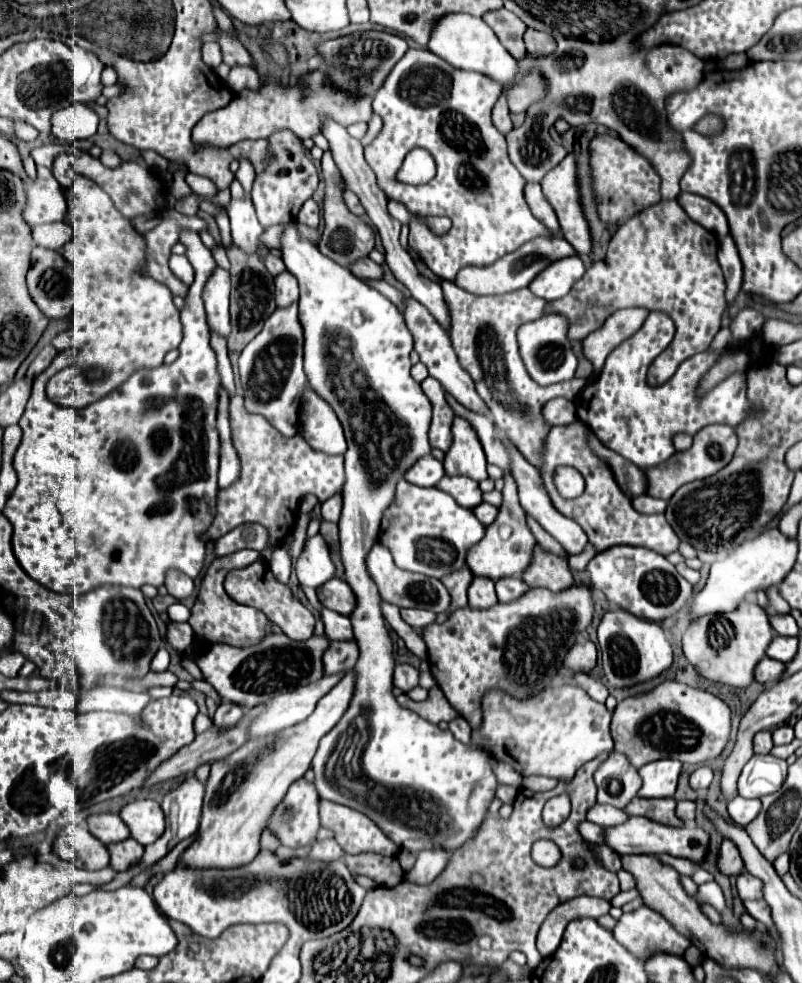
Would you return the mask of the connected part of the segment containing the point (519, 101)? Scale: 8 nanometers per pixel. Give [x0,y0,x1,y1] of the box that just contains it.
[509,73,545,113]

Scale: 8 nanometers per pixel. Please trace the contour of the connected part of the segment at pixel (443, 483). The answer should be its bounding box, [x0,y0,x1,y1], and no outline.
[437,475,481,509]

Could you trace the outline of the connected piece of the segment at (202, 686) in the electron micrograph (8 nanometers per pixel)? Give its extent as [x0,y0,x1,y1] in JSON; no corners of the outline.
[191,680,221,705]

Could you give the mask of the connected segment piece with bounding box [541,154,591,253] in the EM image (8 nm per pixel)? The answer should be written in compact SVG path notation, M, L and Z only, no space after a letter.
M568 154L553 171L541 179L543 195L553 207L563 237L575 245L577 253L591 253L591 233L589 225L581 213L579 193L577 193L577 173L575 157Z

